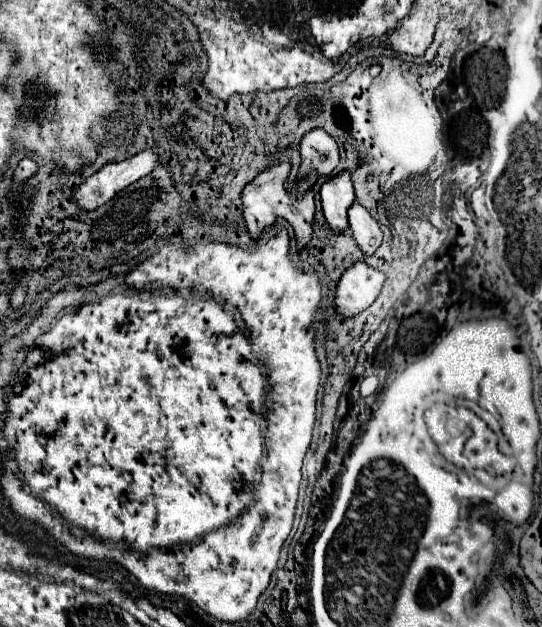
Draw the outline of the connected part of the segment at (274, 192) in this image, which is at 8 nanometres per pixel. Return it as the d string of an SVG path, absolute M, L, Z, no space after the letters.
M285 161L285 163L279 163L279 165L273 165L265 171L261 171L251 183L245 185L243 193L241 193L241 203L243 203L243 217L245 217L245 223L247 223L247 229L249 229L249 235L251 237L259 237L259 233L267 227L267 225L273 225L277 217L283 217L287 219L293 229L295 229L295 235L297 235L297 241L299 241L299 249L305 247L311 239L311 225L313 225L313 213L315 213L315 203L313 203L313 191L307 189L301 197L293 197L293 193L287 191L287 177L289 177L289 171L291 171L291 163Z

